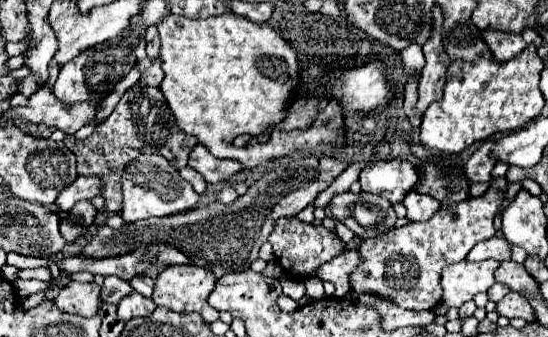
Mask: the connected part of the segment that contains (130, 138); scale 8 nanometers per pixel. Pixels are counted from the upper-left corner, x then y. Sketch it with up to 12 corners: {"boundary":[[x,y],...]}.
{"boundary":[[161,90],[121,96],[87,140],[65,138],[77,174],[101,178],[121,210],[121,174],[137,154],[179,170],[197,138],[181,132]]}

